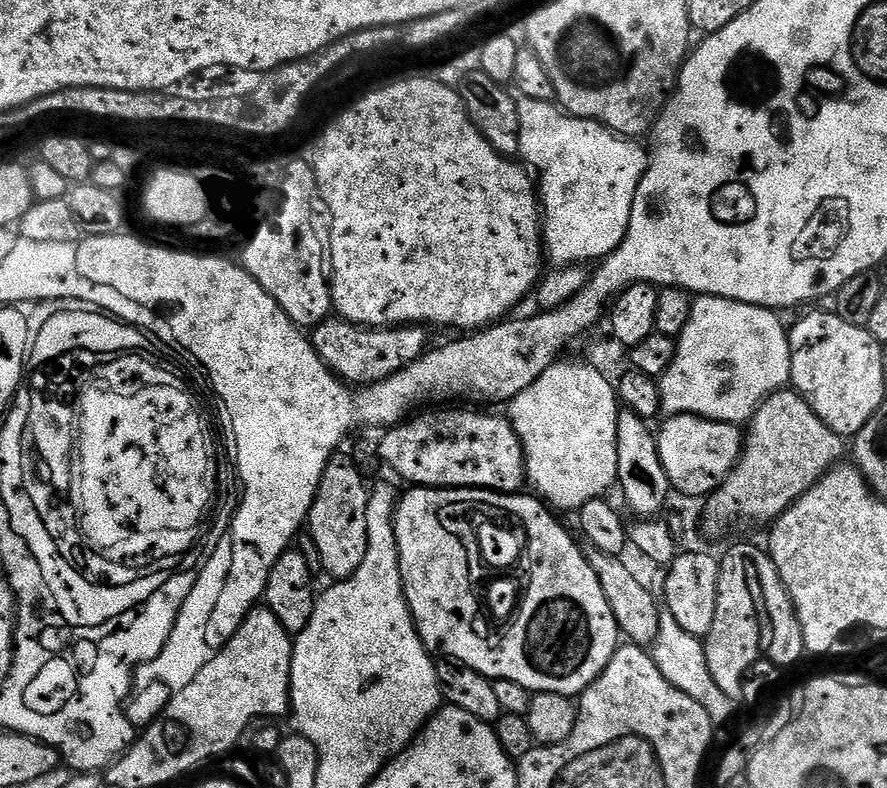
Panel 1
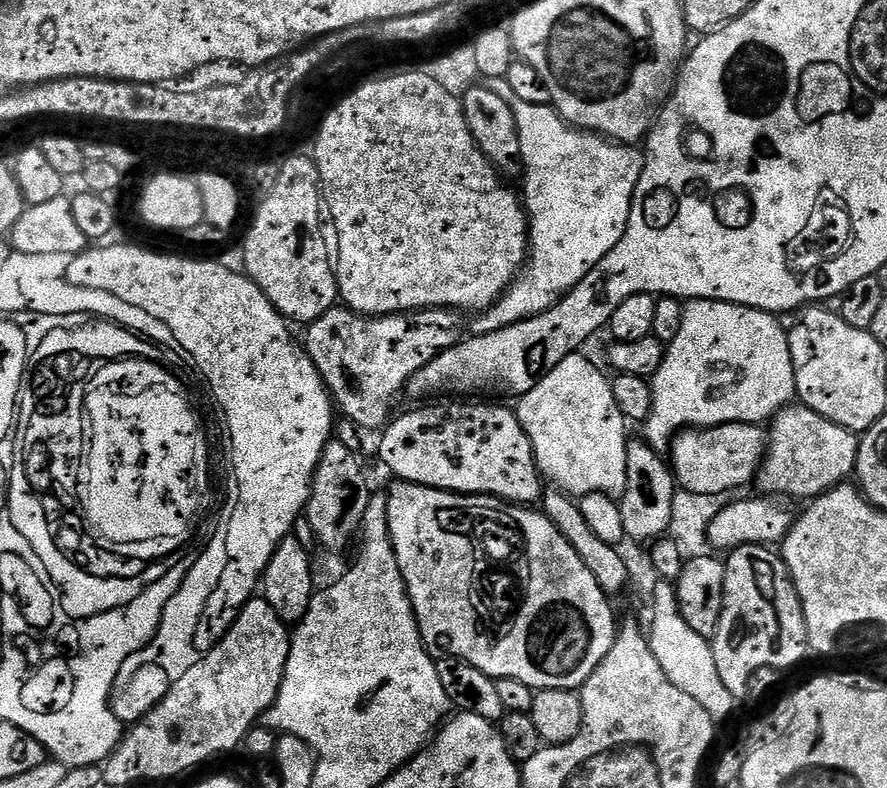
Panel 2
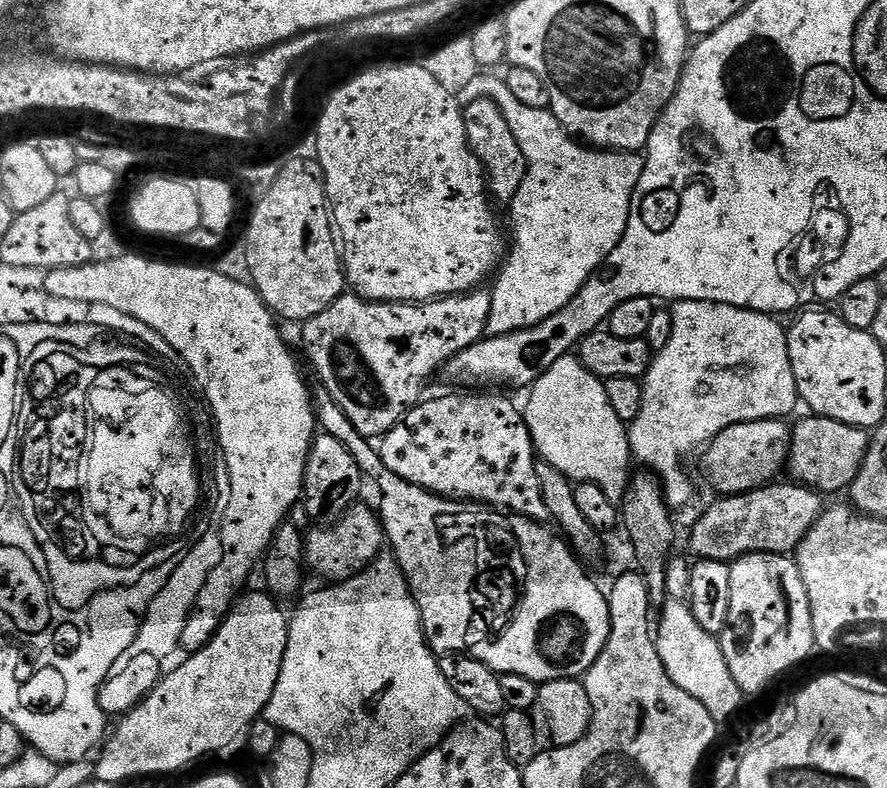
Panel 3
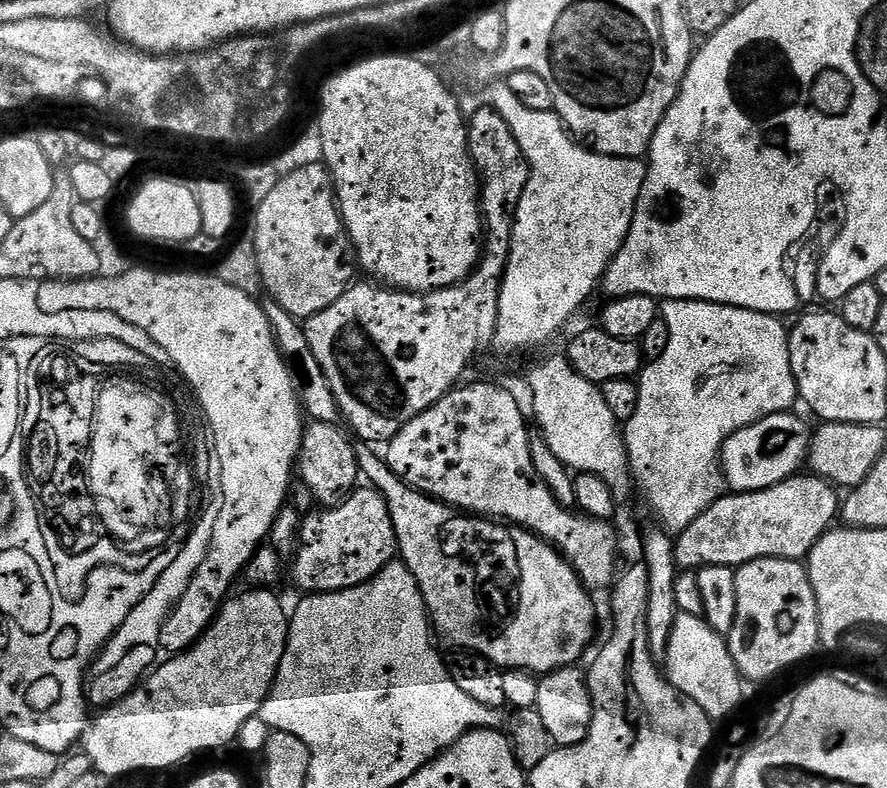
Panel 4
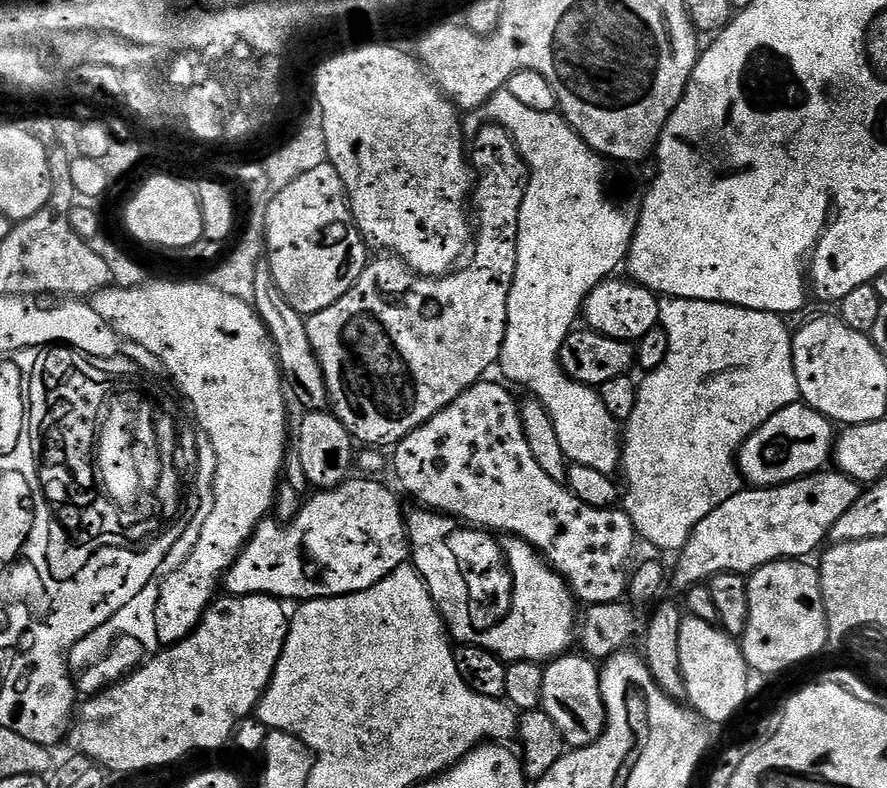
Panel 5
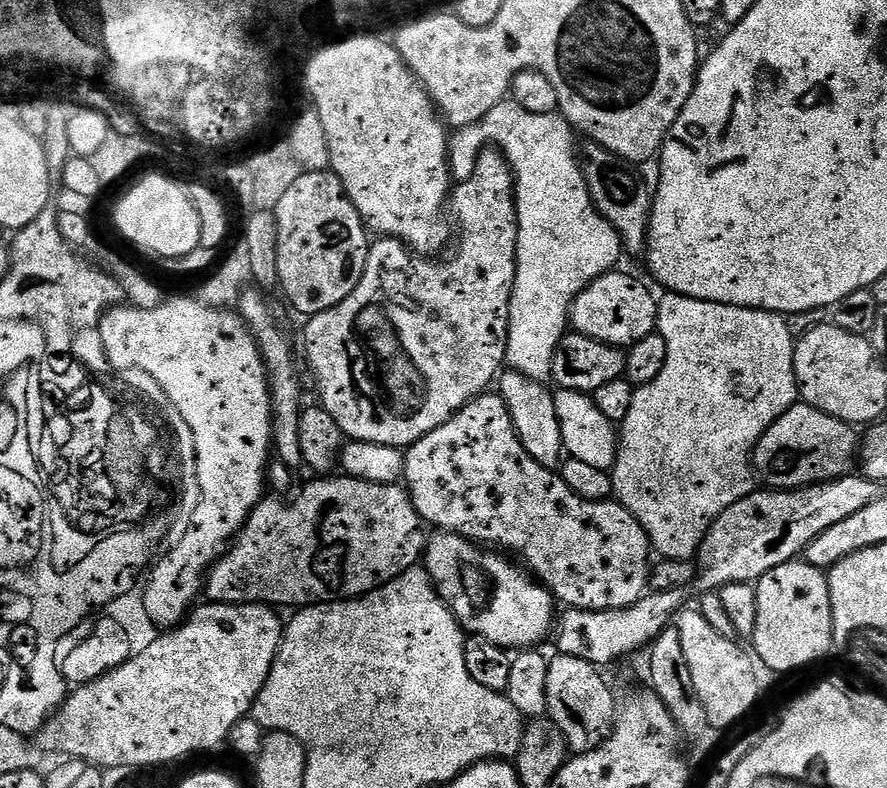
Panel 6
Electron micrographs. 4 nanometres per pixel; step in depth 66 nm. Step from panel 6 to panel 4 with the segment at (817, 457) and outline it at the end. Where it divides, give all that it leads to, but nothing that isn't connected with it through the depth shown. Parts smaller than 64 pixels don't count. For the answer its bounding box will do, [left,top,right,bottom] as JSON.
[720,410,813,492]

